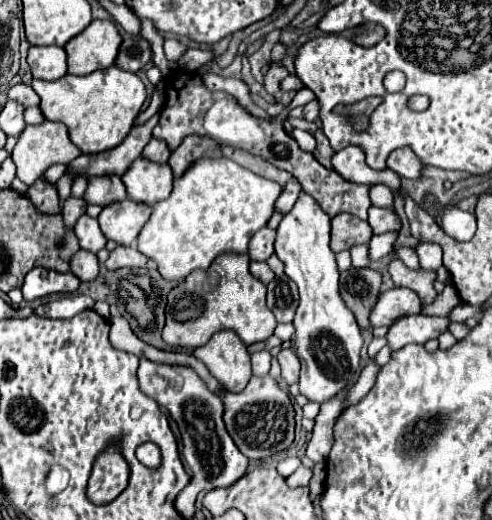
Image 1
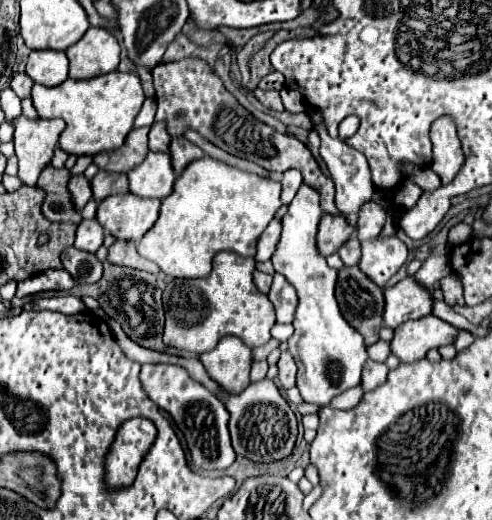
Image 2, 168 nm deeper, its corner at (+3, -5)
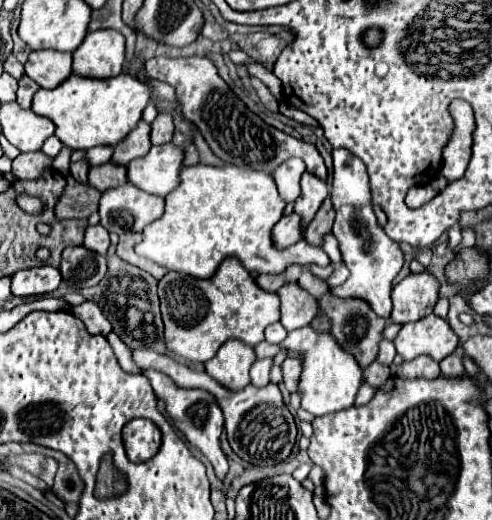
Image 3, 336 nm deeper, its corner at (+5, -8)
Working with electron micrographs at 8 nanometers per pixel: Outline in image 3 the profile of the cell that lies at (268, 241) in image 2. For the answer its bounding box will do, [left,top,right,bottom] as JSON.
[271,213,303,249]

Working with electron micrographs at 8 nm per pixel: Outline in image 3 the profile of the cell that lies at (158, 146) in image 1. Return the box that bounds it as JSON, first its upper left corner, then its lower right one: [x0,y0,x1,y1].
[151,113,173,145]

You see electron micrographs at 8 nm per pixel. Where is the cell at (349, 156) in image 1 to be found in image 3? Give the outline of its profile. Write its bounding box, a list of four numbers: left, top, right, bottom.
[331,149,403,317]

